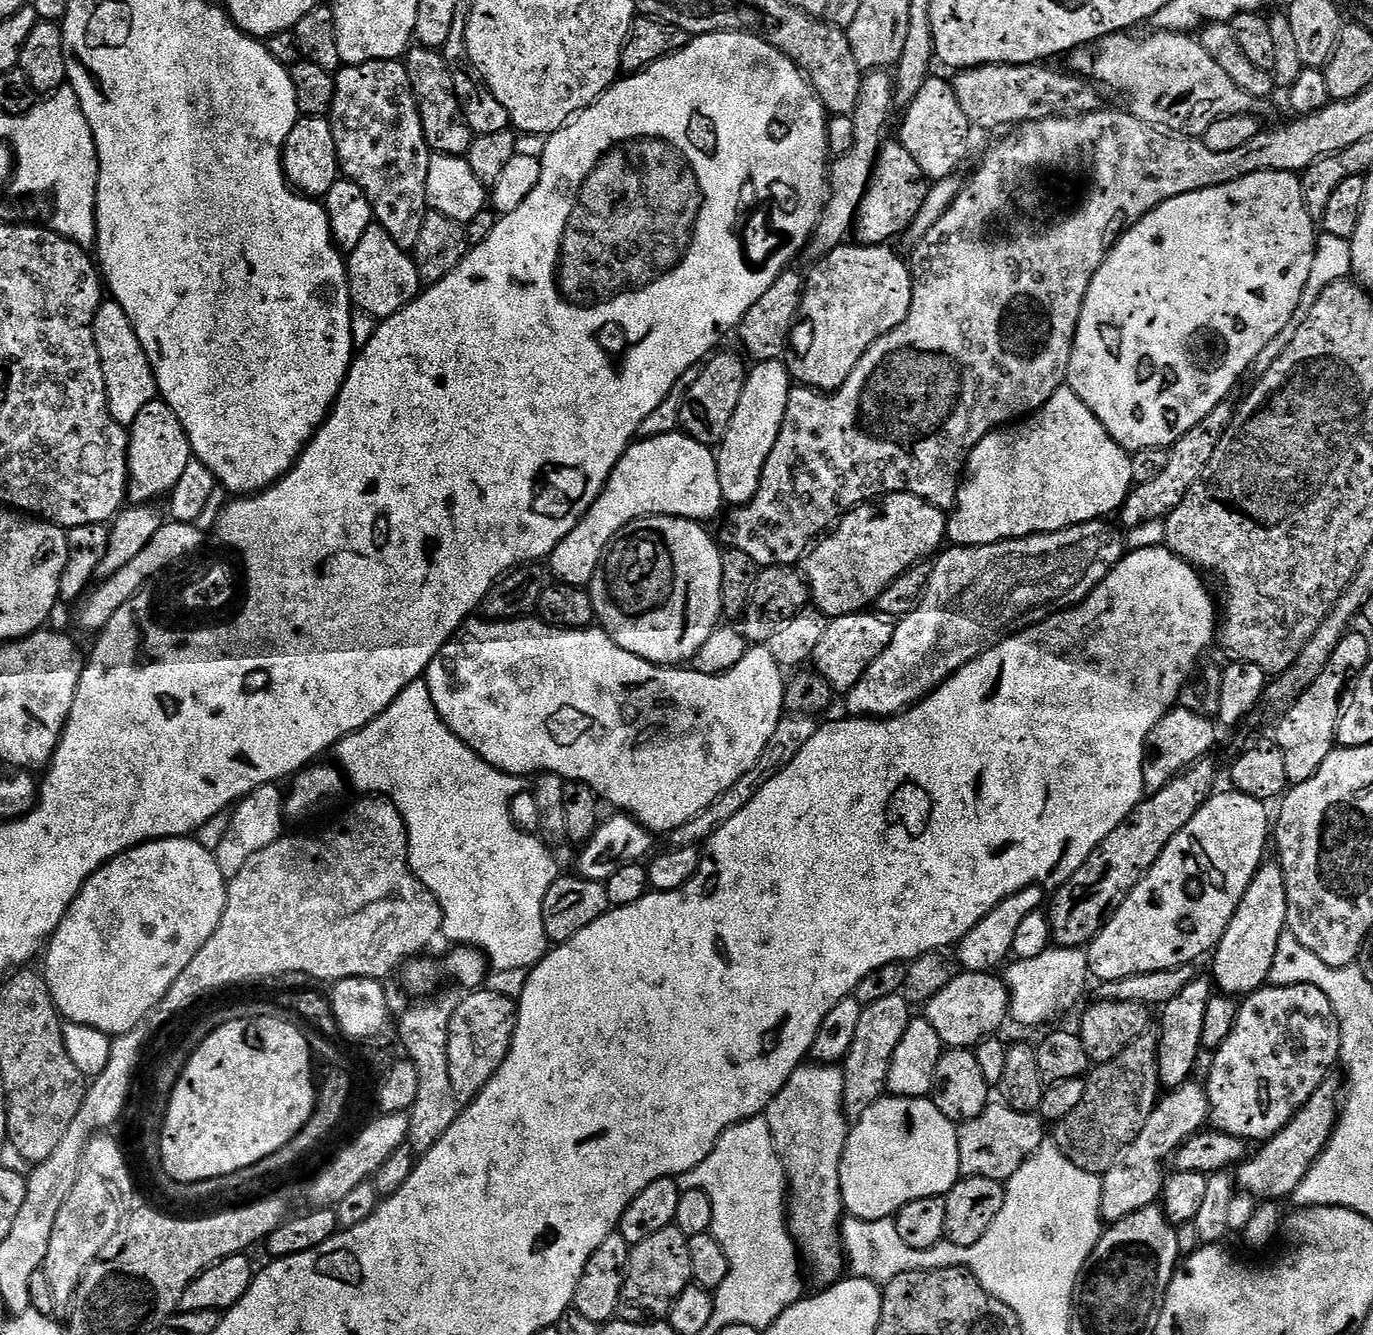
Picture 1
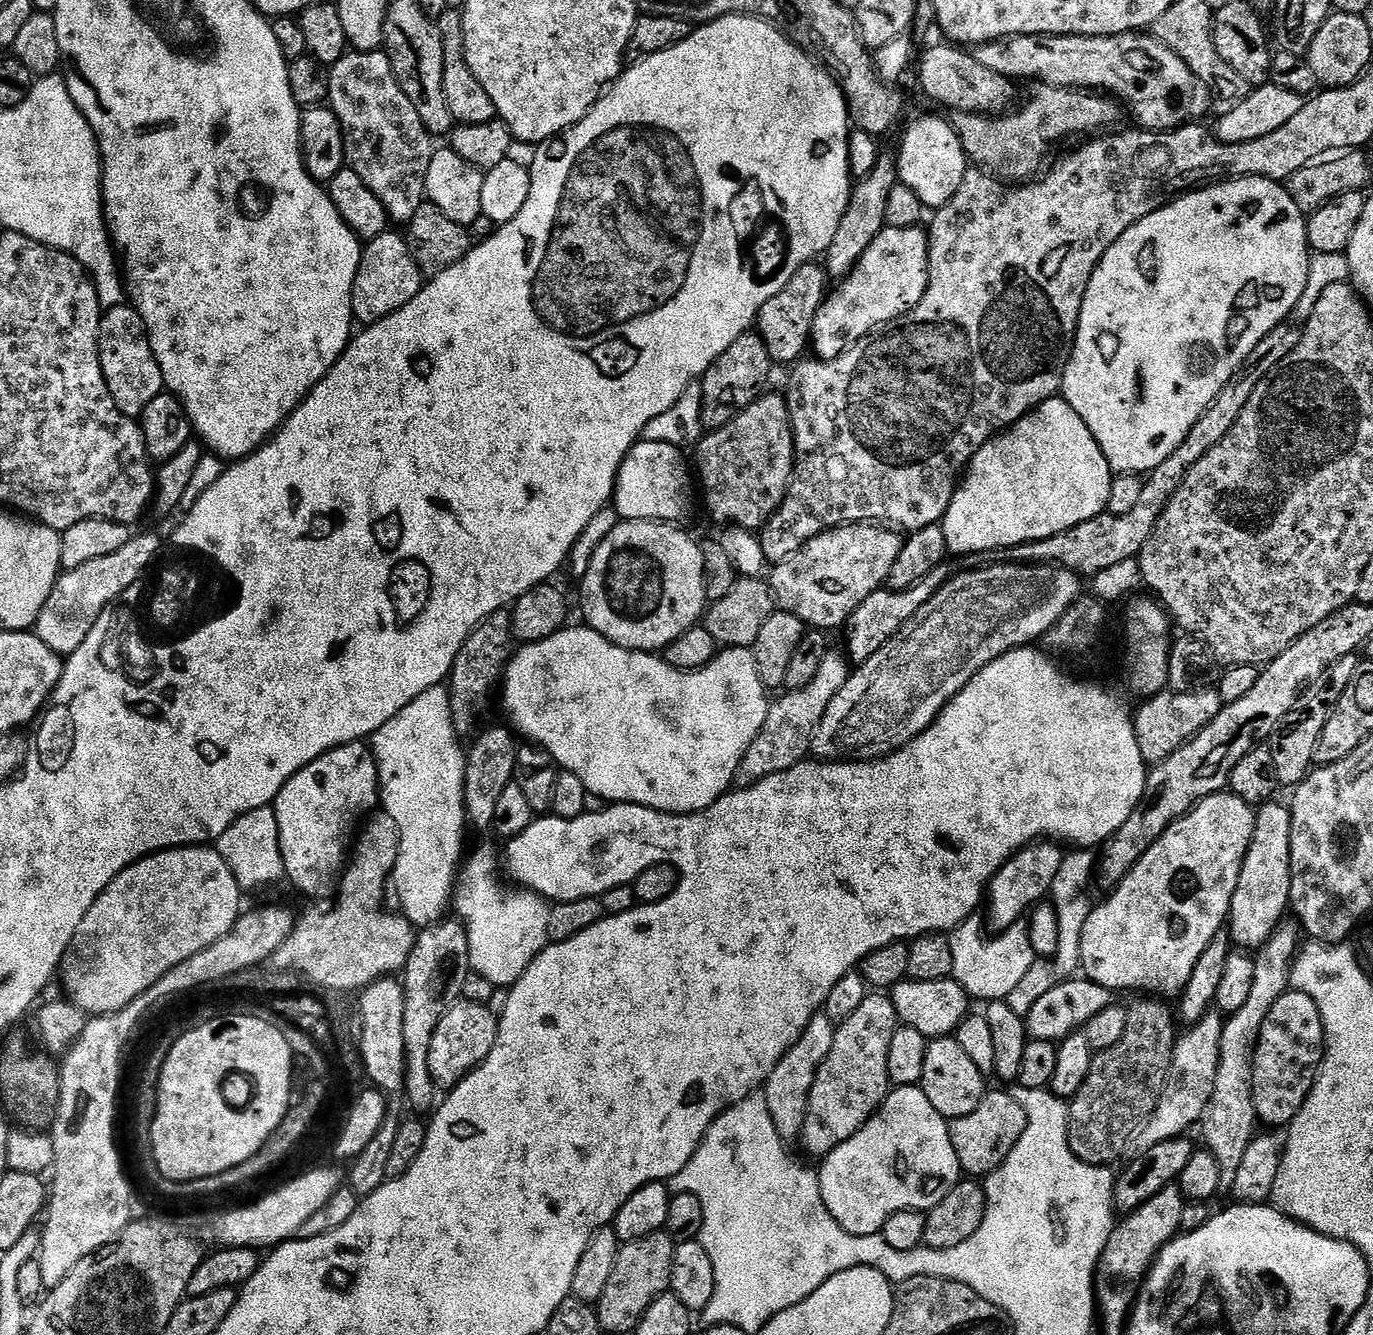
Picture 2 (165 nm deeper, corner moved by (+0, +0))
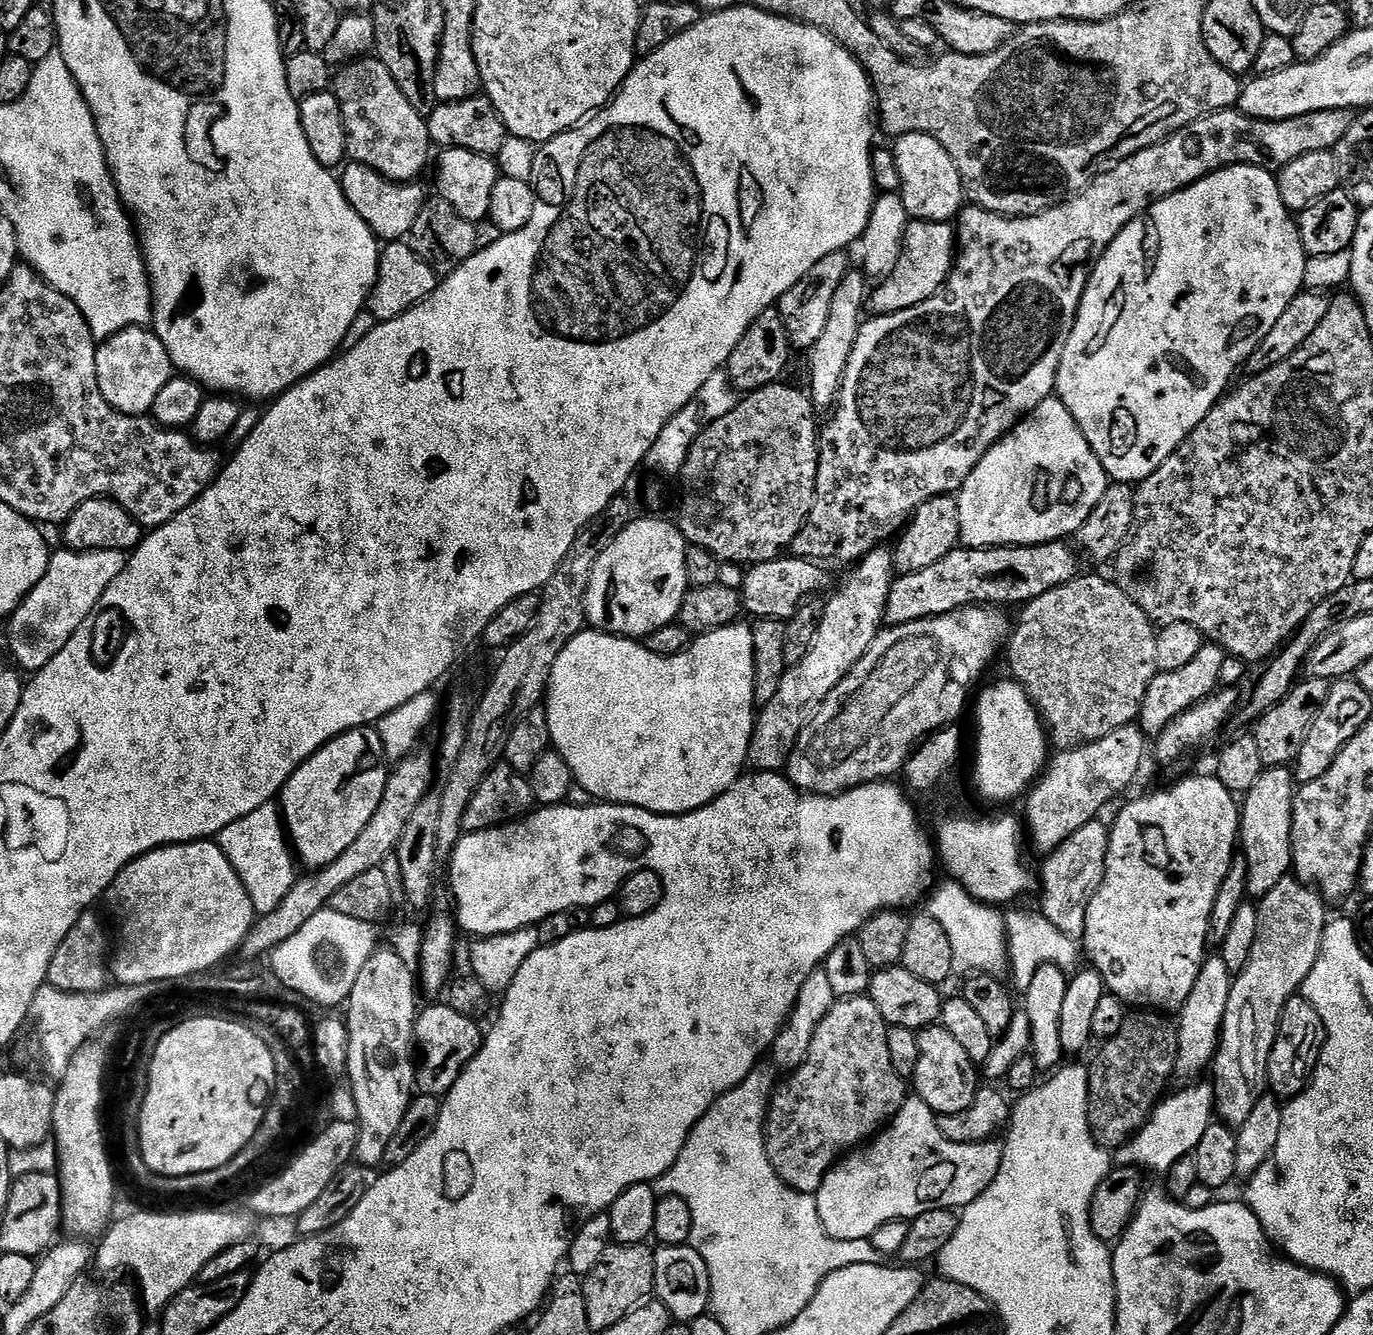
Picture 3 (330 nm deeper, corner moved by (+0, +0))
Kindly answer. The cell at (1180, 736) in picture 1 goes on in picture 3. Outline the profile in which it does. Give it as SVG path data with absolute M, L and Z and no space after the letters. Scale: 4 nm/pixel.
M1205 643L1202 650L1198 650L1191 662L1182 666L1180 670L1169 672L1157 671L1156 676L1150 682L1150 690L1146 690L1146 698L1140 703L1138 723L1145 737L1155 738L1174 722L1186 710L1190 710L1198 702L1202 702L1213 692L1217 691L1220 684L1220 671L1225 658L1225 651L1219 644Z

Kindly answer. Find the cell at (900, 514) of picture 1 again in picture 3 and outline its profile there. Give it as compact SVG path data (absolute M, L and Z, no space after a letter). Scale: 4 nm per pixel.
M793 554L779 556L777 560L753 564L744 573L744 585L742 587L742 608L752 618L761 620L792 619L798 610L800 601L823 593L823 588L828 584L827 567L821 566L813 559L801 559Z

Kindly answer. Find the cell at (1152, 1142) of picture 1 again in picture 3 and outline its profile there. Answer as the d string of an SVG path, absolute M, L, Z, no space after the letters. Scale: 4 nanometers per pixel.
M1212 954L1198 970L1198 979L1194 981L1194 990L1190 998L1181 1006L1178 1013L1176 1033L1178 1034L1178 1058L1175 1075L1196 1076L1199 1072L1207 1073L1216 1059L1216 1047L1220 1044L1222 1022L1226 1018L1226 1002L1230 1002L1230 990L1234 973L1219 954Z

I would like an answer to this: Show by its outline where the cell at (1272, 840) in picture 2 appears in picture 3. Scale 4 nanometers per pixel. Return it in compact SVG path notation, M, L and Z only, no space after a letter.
M1291 767L1283 768L1265 768L1264 773L1258 778L1258 782L1254 782L1254 786L1250 786L1248 792L1243 793L1242 803L1240 804L1240 838L1238 841L1239 847L1242 849L1242 854L1248 863L1248 890L1247 895L1252 898L1259 898L1270 894L1270 890L1285 876L1293 871L1292 867L1292 807L1296 801L1297 785L1294 783L1294 772Z

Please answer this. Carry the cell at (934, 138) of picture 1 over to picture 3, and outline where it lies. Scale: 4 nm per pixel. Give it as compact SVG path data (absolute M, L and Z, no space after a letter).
M907 132L904 136L895 137L894 151L898 162L898 174L900 175L899 196L904 200L905 209L912 220L942 220L948 222L965 207L966 197L960 171L958 166L954 166L954 158L950 158L950 154L946 150L946 146L942 146L942 142L930 138L930 134Z

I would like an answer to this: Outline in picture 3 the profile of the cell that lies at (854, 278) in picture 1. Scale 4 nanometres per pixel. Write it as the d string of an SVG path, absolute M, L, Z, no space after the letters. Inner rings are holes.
M912 220L905 231L904 244L897 264L880 284L871 289L872 316L889 316L926 302L948 281L958 251L958 232L951 223L942 220ZM952 227L952 228L951 228Z

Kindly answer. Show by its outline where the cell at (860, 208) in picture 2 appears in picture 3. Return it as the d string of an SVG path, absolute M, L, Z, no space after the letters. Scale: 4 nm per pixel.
M849 270L834 294L830 315L823 333L818 337L818 342L814 342L814 346L807 353L808 376L812 379L810 395L812 403L816 405L817 409L831 409L836 403L836 398L840 394L840 384L844 380L844 371L850 362L850 354L854 350L854 342L860 333L860 325L865 319L866 305L869 300L869 279L863 271Z

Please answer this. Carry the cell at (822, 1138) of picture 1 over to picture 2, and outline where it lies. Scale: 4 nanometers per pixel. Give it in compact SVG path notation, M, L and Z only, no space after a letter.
M823 1014L816 1015L810 1022L810 1026L806 1026L802 1038L798 1038L798 1042L790 1046L782 1062L774 1066L767 1084L762 1089L762 1094L770 1106L770 1118L785 1142L792 1142L792 1139L795 1141L800 1135L800 1127L804 1125L804 1114L810 1098L810 1090L814 1086L814 1078L826 1054L830 1054L830 1046L834 1046L836 1030L837 1025L832 1019Z

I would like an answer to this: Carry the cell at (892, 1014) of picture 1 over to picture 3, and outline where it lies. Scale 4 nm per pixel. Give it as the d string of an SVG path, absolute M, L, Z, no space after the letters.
M865 994L837 999L830 1014L822 1018L806 1058L789 1075L792 1077L788 1084L777 1083L776 1090L768 1101L764 1145L778 1178L782 1178L782 1182L794 1190L816 1193L822 1186L824 1176L837 1160L871 1140L888 1121L895 1118L908 1099L909 1085L905 1077L894 1070L894 1062L890 1062L889 1027L878 1006L874 1006L871 996Z

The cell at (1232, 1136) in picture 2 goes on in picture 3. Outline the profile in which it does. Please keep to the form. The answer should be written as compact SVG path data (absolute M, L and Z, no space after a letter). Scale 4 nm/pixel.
M1292 874L1274 885L1270 894L1259 897L1258 938L1254 938L1250 962L1246 962L1241 972L1235 973L1230 1002L1226 1002L1220 1044L1210 1069L1215 1115L1233 1130L1242 1126L1265 1091L1268 1059L1276 1041L1282 1010L1289 998L1303 989L1304 979L1314 970L1314 962L1318 962L1322 934L1330 919L1324 907L1324 897Z

